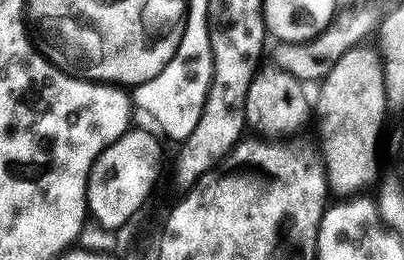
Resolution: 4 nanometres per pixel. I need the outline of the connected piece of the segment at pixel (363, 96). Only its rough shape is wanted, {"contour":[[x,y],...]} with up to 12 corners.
{"contour":[[347,51],[320,82],[337,195],[377,177],[385,60]]}

